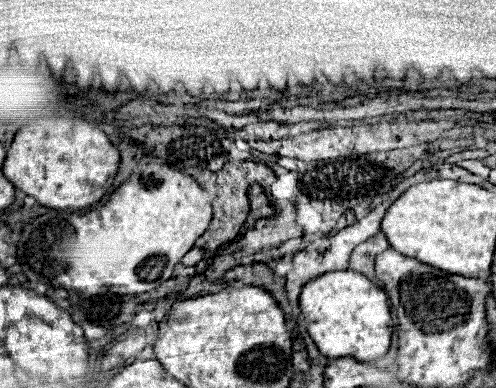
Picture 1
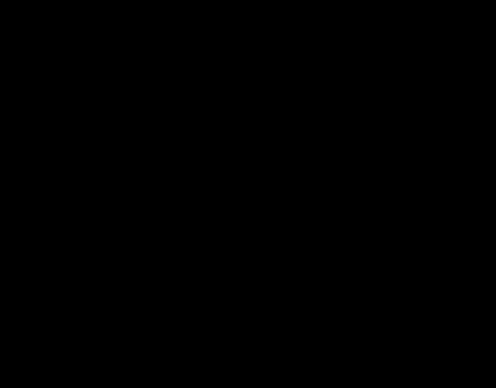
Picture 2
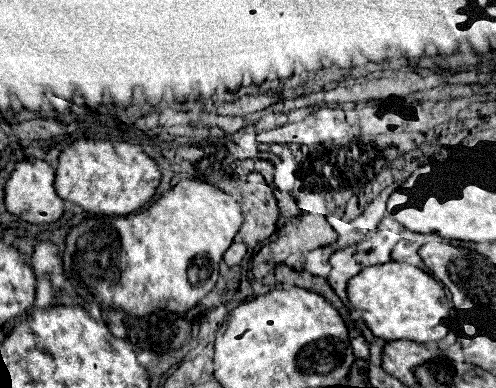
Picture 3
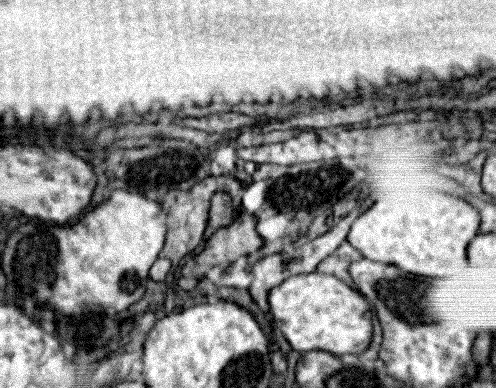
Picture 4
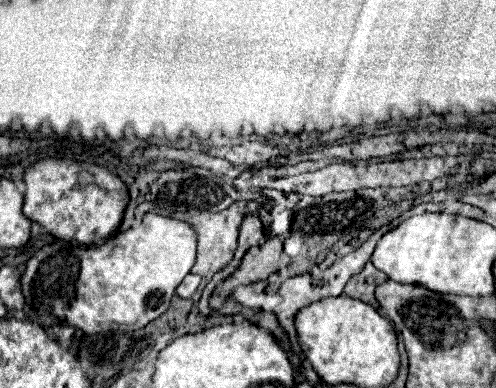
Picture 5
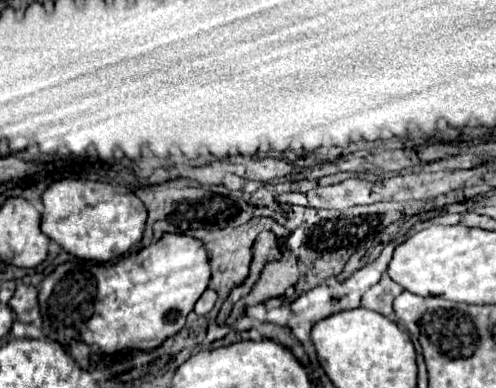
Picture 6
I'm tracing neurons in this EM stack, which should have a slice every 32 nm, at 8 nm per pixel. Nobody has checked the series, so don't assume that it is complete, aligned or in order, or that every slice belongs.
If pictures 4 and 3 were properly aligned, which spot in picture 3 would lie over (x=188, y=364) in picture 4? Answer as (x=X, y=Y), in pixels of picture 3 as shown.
(x=257, y=355)

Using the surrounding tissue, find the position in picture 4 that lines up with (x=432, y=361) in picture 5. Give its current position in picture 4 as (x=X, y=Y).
(x=407, y=333)

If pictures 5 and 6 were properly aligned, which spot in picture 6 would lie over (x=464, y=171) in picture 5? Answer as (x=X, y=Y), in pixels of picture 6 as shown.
(x=481, y=182)

